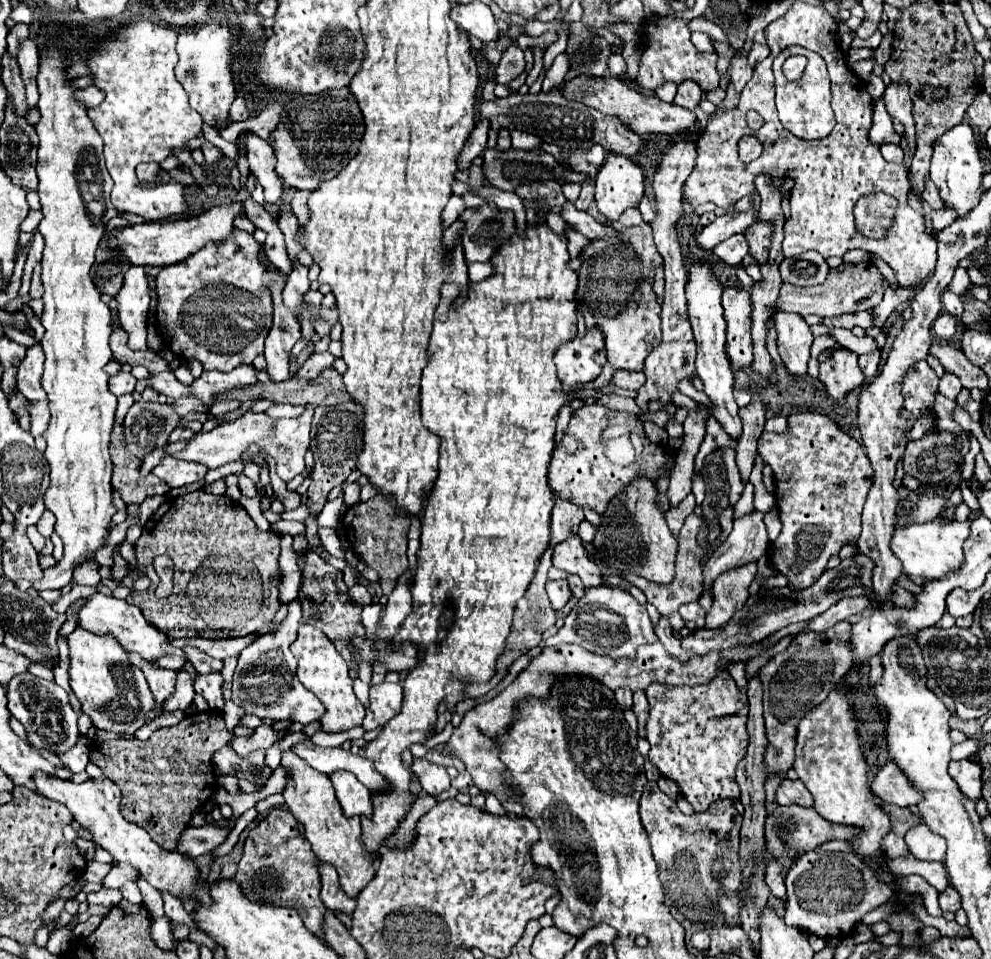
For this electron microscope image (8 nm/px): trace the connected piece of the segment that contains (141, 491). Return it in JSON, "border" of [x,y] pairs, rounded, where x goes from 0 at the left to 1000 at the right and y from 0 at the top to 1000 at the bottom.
{"border":[[[123,441],[121,443],[115,443],[115,447],[113,447],[113,456],[111,456],[111,479],[113,479],[113,510],[117,514],[121,514],[123,522],[127,527],[141,527],[151,516],[168,516],[170,506],[163,504],[153,493],[149,497],[143,497],[141,495],[143,479],[135,477],[133,472],[127,472],[127,458],[125,458],[125,443]]]}

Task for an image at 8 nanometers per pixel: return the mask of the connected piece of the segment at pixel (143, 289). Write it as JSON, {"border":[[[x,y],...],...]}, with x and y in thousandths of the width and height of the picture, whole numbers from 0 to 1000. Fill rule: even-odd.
{"border":[[[131,278],[125,287],[123,301],[115,308],[119,316],[121,339],[129,347],[129,362],[147,366],[147,326],[151,316],[151,297],[145,278]]]}

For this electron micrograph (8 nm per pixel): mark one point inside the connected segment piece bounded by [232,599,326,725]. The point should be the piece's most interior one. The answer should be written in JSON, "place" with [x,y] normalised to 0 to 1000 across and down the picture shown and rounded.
{"place":[267,713]}

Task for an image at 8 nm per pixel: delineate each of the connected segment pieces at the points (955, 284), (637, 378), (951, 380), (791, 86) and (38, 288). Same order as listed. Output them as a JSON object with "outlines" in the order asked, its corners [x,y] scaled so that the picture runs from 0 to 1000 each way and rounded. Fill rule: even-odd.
{"outlines":[[[[966,278],[963,289],[956,301],[966,308],[971,308],[975,303],[979,294],[976,282],[971,278]]],[[[624,387],[618,395],[618,399],[628,406],[646,406],[650,397],[652,397],[650,389],[642,389],[642,387]]],[[[953,389],[953,393],[949,395],[947,408],[949,408],[953,414],[957,414],[959,418],[965,418],[967,410],[971,408],[971,401],[969,401],[967,393],[963,393],[963,391],[959,391],[959,389]]],[[[795,49],[780,65],[782,79],[782,107],[789,130],[807,145],[829,145],[842,132],[842,116],[839,112],[839,91],[834,66],[827,57],[811,49]],[[811,57],[815,66],[809,80],[804,84],[796,84],[790,77],[790,65],[794,58]]],[[[41,274],[34,278],[34,287],[32,287],[32,299],[30,299],[29,302],[29,308],[32,312],[42,311],[41,282]]]]}

